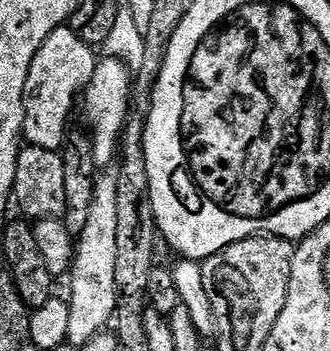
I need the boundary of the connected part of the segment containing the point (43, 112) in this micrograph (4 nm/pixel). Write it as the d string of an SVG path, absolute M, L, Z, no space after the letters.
M68 26L56 28L47 42L39 46L23 90L25 117L21 131L26 145L60 153L70 127L69 115L73 112L73 103L76 100L78 103L79 97L91 82L91 74L95 74L99 56L93 52L96 51L90 45L75 38Z

